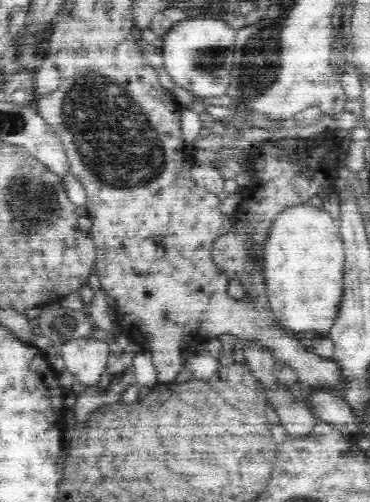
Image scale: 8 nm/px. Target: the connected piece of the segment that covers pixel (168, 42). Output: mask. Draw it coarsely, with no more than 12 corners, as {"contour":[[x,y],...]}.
{"contour":[[219,18],[176,22],[165,71],[195,97],[226,95],[237,30]]}

